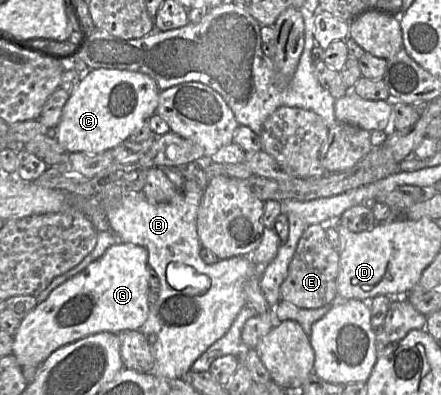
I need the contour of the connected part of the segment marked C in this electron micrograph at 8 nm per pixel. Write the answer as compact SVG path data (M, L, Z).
M106 68L90 70L82 75L62 109L56 139L69 153L100 154L110 150L156 113L159 93L156 82L146 74Z

